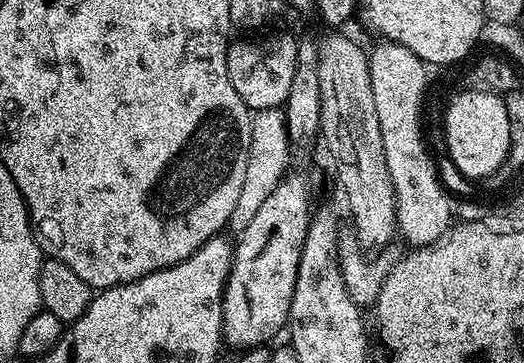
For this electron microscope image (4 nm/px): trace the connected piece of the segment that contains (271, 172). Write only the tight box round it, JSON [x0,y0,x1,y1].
[230,108,293,234]

